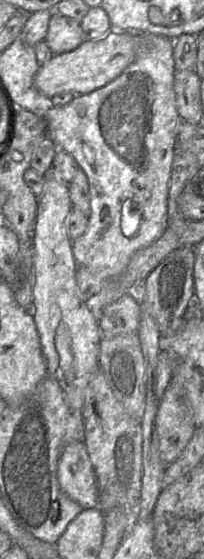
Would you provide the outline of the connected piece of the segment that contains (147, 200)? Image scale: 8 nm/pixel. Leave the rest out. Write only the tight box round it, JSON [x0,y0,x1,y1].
[44,34,179,284]

